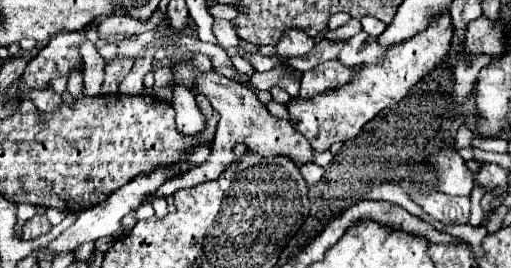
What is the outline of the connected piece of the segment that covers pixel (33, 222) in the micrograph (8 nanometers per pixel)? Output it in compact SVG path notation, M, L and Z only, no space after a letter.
M33 216L31 220L27 220L27 224L23 226L23 238L25 240L35 240L47 232L51 232L53 224L47 220L47 216Z

